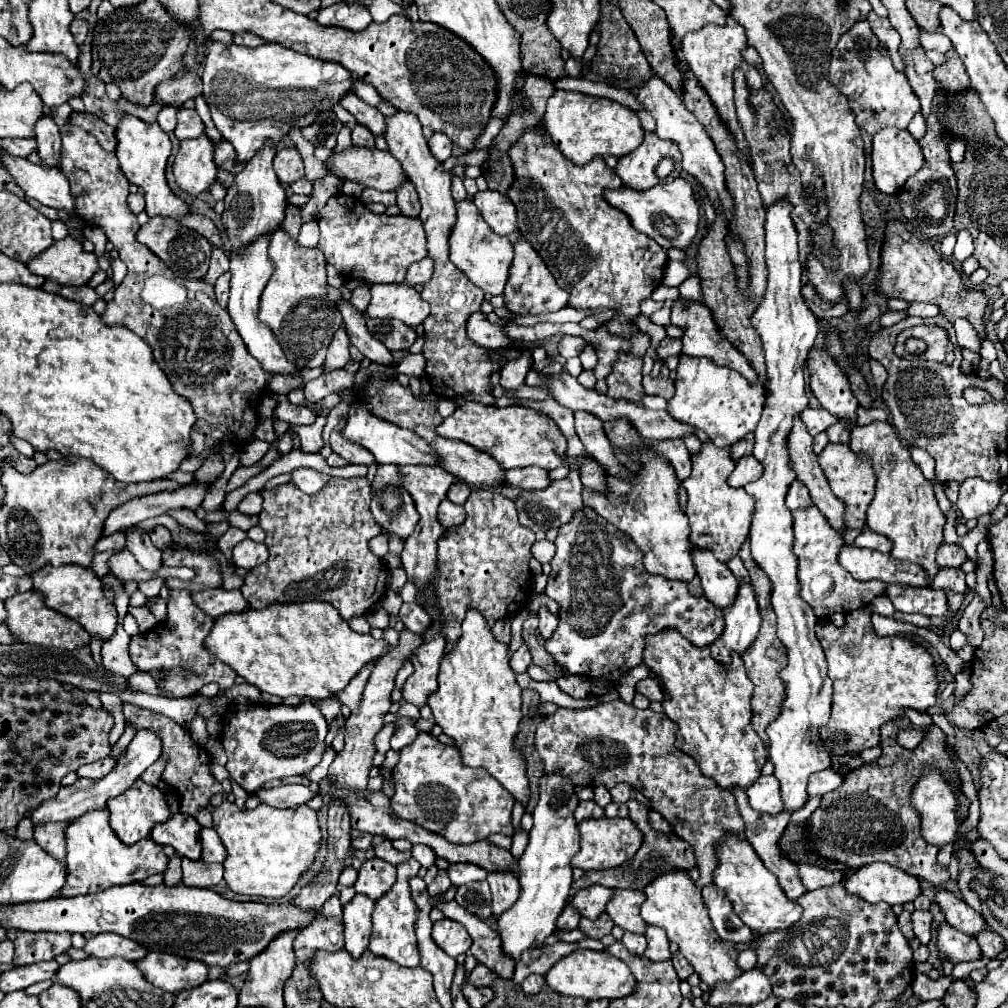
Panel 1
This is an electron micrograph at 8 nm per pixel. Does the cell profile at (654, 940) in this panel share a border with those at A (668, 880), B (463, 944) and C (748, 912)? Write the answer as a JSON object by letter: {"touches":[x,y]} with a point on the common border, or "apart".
{"A":{"touches":[662,929]},"B":"apart","C":"apart"}

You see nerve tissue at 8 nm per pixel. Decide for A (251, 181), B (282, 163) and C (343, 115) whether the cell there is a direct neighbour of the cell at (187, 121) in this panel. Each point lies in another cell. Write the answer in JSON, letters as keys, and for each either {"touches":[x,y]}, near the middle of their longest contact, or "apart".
{"A":"apart","B":"apart","C":"apart"}

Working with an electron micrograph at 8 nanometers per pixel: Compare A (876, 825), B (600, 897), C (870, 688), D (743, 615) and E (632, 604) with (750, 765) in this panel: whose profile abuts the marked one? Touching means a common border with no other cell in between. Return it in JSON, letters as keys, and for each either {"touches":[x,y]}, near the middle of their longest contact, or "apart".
{"A":"apart","B":"apart","C":"apart","D":{"touches":[721,663]},"E":{"touches":[677,632]}}

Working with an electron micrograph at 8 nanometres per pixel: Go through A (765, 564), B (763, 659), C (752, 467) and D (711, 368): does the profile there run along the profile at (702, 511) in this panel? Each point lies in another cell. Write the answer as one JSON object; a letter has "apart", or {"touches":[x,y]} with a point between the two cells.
{"A":{"touches":[753,510]},"B":{"touches":[741,545]},"C":{"touches":[728,476]},"D":{"touches":[718,447]}}

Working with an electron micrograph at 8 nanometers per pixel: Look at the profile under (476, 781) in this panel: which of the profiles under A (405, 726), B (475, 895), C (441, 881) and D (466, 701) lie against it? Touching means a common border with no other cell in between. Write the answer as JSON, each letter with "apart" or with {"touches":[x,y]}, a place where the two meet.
{"A":{"touches":[411,742]},"B":"apart","C":"apart","D":{"touches":[485,772]}}

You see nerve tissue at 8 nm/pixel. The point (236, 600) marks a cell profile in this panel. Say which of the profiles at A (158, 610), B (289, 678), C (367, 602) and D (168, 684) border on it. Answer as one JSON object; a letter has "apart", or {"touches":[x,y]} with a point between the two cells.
{"A":"apart","B":{"touches":[232,612]},"C":{"touches":[245,599]},"D":{"touches":[200,608]}}

